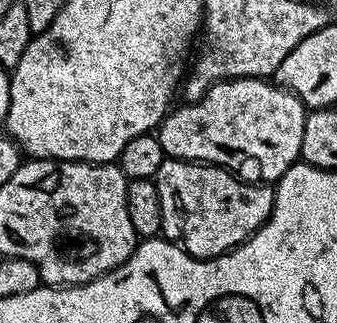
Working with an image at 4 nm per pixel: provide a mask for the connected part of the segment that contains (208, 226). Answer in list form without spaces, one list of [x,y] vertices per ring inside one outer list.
[[[164,158],[154,177],[161,201],[162,238],[177,244],[195,259],[216,259],[245,242],[271,216],[274,186],[249,183],[226,167],[198,161]]]

